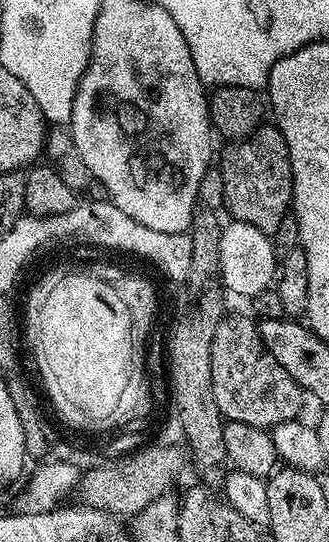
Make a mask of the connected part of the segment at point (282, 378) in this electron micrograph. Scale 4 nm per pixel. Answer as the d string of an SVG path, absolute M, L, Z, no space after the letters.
M227 313L217 325L210 349L210 384L224 420L270 429L301 415L305 392L265 349L258 324L251 319Z

